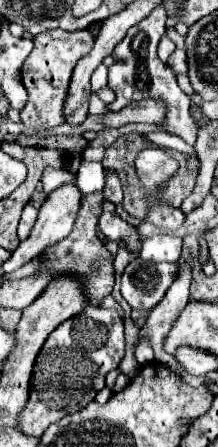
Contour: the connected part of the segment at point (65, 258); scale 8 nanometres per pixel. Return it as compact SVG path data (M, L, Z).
M104 193L86 195L82 201L82 211L78 213L74 231L66 239L44 249L44 253L42 253L46 265L54 271L56 277L62 273L76 273L76 277L84 277L84 281L88 281L88 285L84 285L84 289L88 289L88 293L84 293L84 297L88 297L88 305L92 305L92 307L100 305L102 299L106 295L110 295L112 287L114 287L114 265L112 265L114 257L104 247L104 243L98 239L98 219L102 213L102 203L104 203Z

